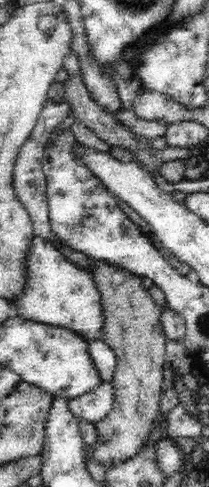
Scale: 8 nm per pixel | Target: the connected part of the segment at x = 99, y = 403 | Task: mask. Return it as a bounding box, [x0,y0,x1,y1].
[68,382,114,425]

